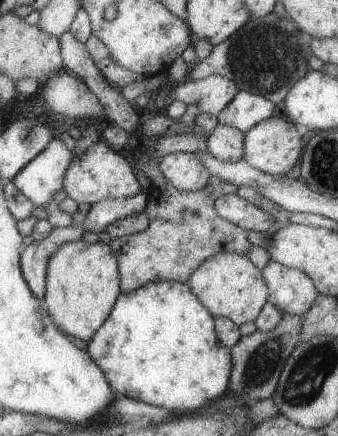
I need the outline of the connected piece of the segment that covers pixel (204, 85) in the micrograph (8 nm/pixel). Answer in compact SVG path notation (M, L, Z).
M213 74L200 80L185 80L171 88L171 100L198 107L199 113L215 117L237 93L234 81Z

